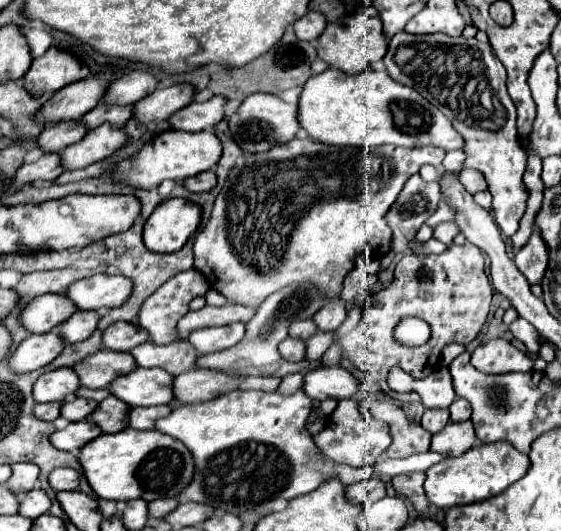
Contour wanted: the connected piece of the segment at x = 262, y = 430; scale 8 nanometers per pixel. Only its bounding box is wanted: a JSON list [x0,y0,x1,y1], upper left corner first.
[156,388,444,512]

